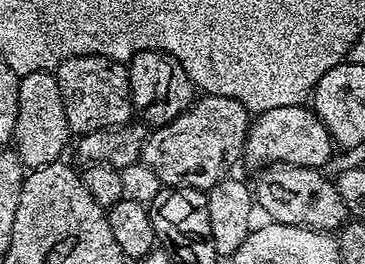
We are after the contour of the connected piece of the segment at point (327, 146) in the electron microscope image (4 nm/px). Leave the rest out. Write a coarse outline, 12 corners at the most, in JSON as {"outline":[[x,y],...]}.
{"outline":[[312,107],[256,113],[256,166],[324,169],[335,152]]}

